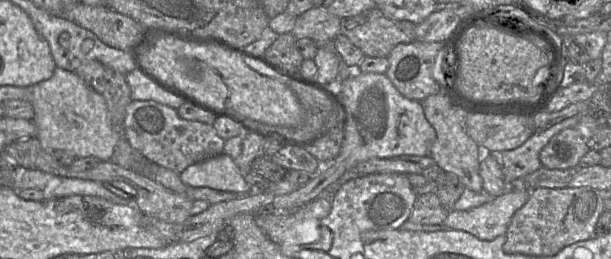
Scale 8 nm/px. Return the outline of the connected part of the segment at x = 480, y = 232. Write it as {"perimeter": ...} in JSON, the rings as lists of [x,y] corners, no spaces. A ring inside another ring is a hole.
{"perimeter":[[[529,189],[512,191],[470,210],[450,210],[443,226],[445,229],[465,231],[479,240],[491,241],[506,234],[513,215],[529,197]]]}

